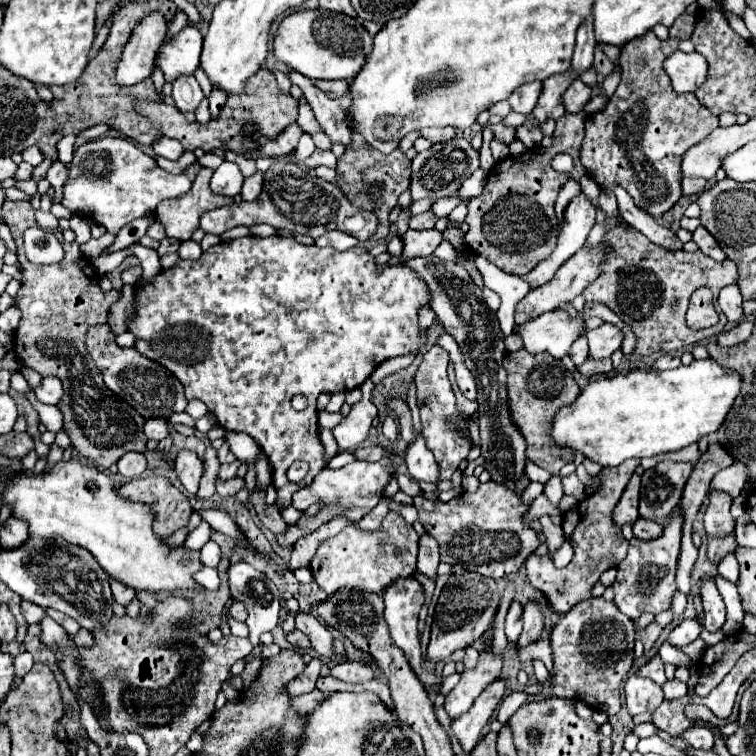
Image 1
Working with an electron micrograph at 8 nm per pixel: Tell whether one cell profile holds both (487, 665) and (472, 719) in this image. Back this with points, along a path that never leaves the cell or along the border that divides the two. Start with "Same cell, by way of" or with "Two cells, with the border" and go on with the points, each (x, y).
Two cells, with the border (453, 720), (457, 719), (462, 713), (466, 713), (480, 696), (480, 693), (492, 681), (499, 678)

